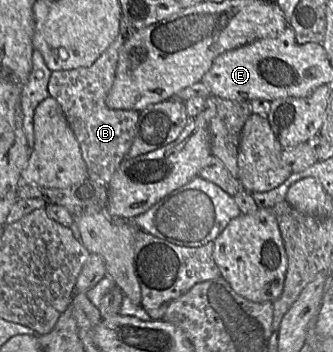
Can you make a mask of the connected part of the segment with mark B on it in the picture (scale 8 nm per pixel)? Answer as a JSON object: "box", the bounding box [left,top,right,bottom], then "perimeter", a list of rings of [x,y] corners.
{"box":[48,22,139,185],"perimeter":[[[121,22],[117,37],[98,59],[88,67],[52,71],[48,82],[49,96],[60,105],[68,124],[80,144],[88,179],[107,185],[122,161],[127,158],[136,131],[139,112],[111,109],[106,105],[112,87],[119,51],[127,38],[136,32],[130,24]]]}

